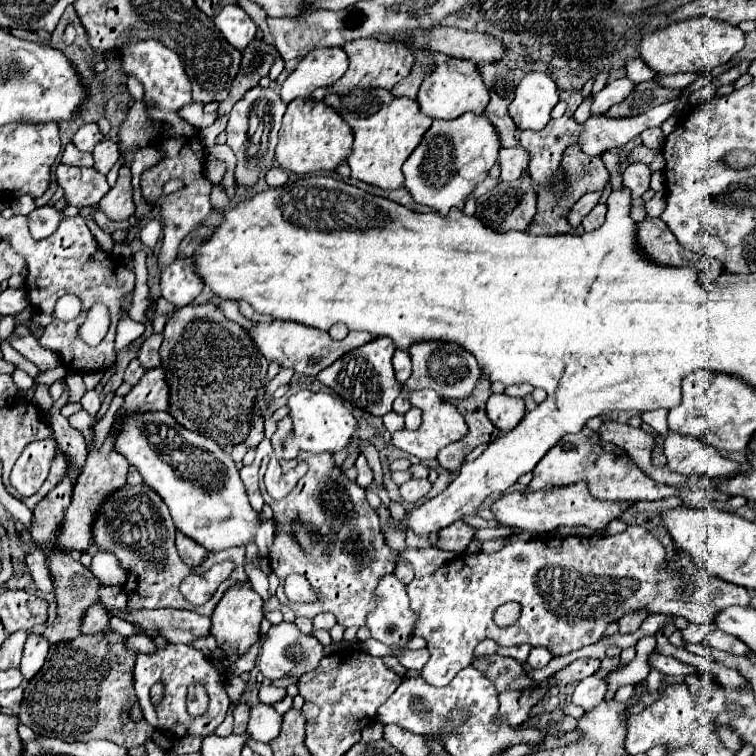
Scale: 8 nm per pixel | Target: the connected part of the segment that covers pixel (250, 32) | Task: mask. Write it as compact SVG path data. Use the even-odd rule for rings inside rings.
M225 5L217 15L217 29L223 33L229 45L243 51L251 39L255 39L257 25L239 5Z

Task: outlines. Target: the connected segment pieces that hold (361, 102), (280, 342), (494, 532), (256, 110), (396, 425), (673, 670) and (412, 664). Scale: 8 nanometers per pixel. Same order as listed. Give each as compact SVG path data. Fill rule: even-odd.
M385 89L371 91L355 91L353 95L341 97L343 113L341 117L351 125L355 133L353 151L347 159L351 167L351 177L381 187L381 189L399 189L403 187L401 165L421 143L425 131L431 127L433 119L419 111L417 101L407 97L395 99Z
M273 321L273 323L257 323L255 329L249 331L249 335L255 339L255 345L263 351L265 359L277 361L281 367L291 367L301 375L317 375L331 363L335 363L341 355L347 351L353 351L361 347L363 343L369 343L377 339L375 335L363 333L363 331L349 331L349 335L343 341L335 341L329 337L327 331L307 327L295 321Z
M509 527L476 529L475 538L481 542L492 539L503 539L515 533Z
M259 85L249 89L243 95L243 99L239 99L233 105L225 133L227 133L227 145L237 155L237 169L235 169L237 185L253 187L257 183L257 179L269 167L273 167L275 145L277 145L277 131L281 127L283 113L285 113L285 103L281 101L281 95L277 91L273 91L271 87L263 89Z
M395 411L387 413L387 415L383 417L383 423L385 423L387 431L391 431L391 433L395 433L395 431L399 431L399 429L403 429L403 427L405 427L405 423L403 423L403 417L401 417L401 415L397 415Z
M653 653L653 655L649 657L649 665L655 667L655 669L659 669L659 671L665 673L665 675L693 675L693 673L699 673L699 671L697 671L695 667L691 667L691 665L685 665L685 663L677 661L677 659L673 659L673 657L657 655L657 653Z
M405 649L405 651L395 653L395 657L399 659L399 663L401 663L405 669L421 671L421 669L423 669L423 665L425 665L425 663L427 663L427 659L429 659L429 651L427 651L427 649L419 649L419 651Z

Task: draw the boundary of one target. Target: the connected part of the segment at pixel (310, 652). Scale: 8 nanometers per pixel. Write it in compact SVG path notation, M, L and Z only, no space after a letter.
M279 623L279 625L271 625L269 633L265 635L257 657L257 665L269 681L285 679L285 677L299 679L303 673L315 671L321 659L323 659L323 645L315 637L303 635L295 623Z

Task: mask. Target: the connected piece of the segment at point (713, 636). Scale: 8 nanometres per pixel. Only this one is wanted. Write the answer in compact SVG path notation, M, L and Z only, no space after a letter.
M713 629L713 631L709 633L707 641L711 643L711 647L721 649L721 651L727 651L727 653L733 653L733 655L745 655L745 657L747 657L747 655L751 653L751 649L749 649L743 641L739 641L739 639L733 637L733 635L727 635L727 633L719 631L719 629Z

